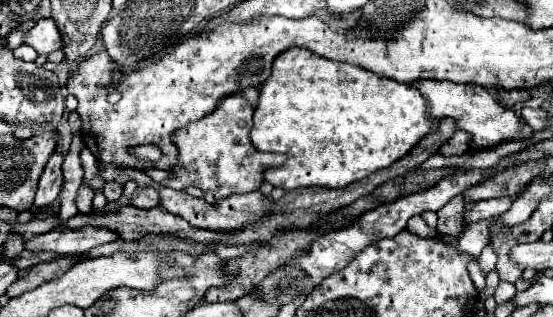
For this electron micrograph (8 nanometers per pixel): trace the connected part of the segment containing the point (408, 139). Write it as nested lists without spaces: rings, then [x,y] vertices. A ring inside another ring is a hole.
[[[289,48],[273,62],[273,72],[261,84],[261,96],[253,118],[251,142],[263,152],[285,152],[287,160],[279,168],[267,168],[265,180],[275,188],[295,190],[303,186],[345,188],[351,182],[363,180],[373,172],[391,166],[431,132],[431,116],[423,94],[397,80],[383,78],[371,70],[329,60],[309,52],[307,48]]]

